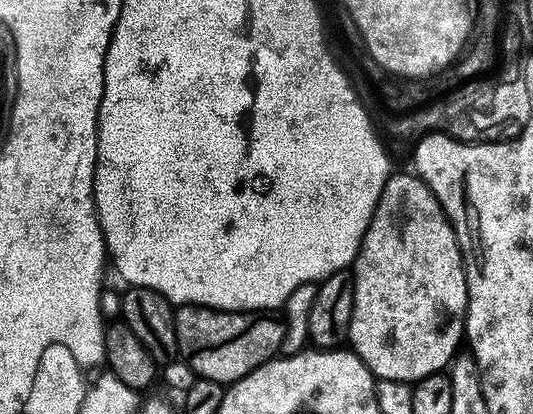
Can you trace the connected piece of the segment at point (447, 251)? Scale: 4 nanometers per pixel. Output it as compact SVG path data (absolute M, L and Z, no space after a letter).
M393 172L388 182L382 187L382 195L378 199L378 207L374 207L374 215L370 219L370 227L360 244L360 250L356 260L350 269L354 279L354 311L348 328L347 344L351 352L357 353L364 366L369 369L372 376L377 379L398 379L415 383L421 381L426 375L447 370L457 356L456 348L462 345L466 334L464 331L464 319L468 316L468 288L466 287L466 271L464 270L464 256L460 253L460 244L456 233L452 230L448 216L440 206L439 199L430 191L426 182L416 176L415 172Z

